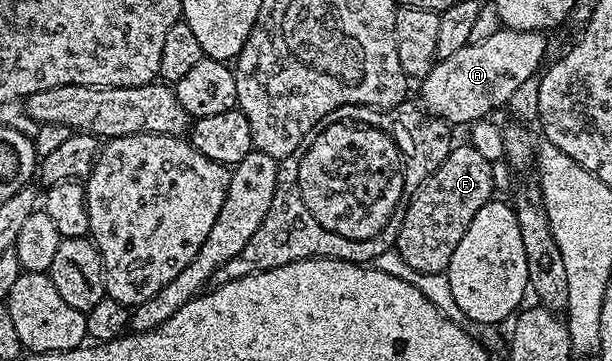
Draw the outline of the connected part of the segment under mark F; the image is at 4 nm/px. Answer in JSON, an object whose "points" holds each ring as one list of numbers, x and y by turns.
{"points":[[471,145,455,146,448,158,428,177,421,187,413,192,414,200,408,203,404,215,404,225,400,225,400,233,396,249,412,269,420,269,420,273,443,274,449,268,452,261,452,253,456,253,456,245,460,245,460,237,472,225,472,217,480,213,485,203,491,202,494,191,494,171,492,163,486,160]]}

